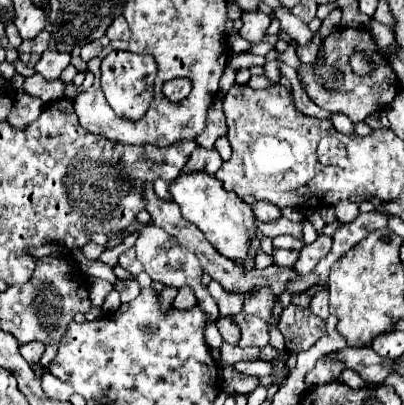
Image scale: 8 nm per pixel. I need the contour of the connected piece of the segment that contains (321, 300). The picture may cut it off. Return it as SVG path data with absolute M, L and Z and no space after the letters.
M326 290L318 292L318 294L312 298L310 310L312 310L316 316L324 318L324 320L328 318L328 292L326 292Z

